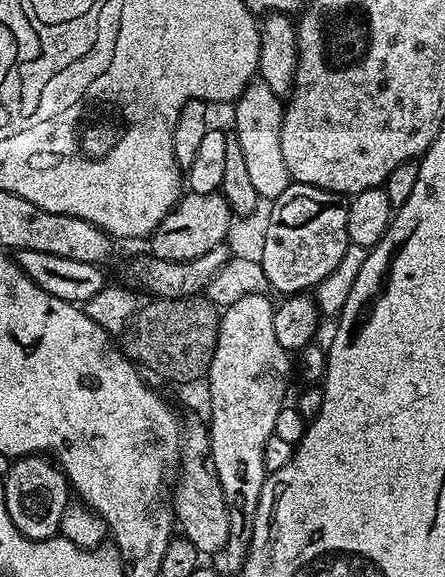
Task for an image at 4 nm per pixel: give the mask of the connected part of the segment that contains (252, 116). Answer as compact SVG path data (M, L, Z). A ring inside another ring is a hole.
M254 78L241 91L232 108L233 124L231 124L231 128L232 131L237 133L239 138L239 150L243 150L243 163L247 165L247 174L251 178L251 183L255 185L258 197L262 201L272 202L277 199L279 194L283 194L283 190L287 190L287 186L291 183L287 162L283 162L283 146L279 146L281 114L283 111L282 97L277 96L275 90L271 90L271 86L267 86L267 82Z

